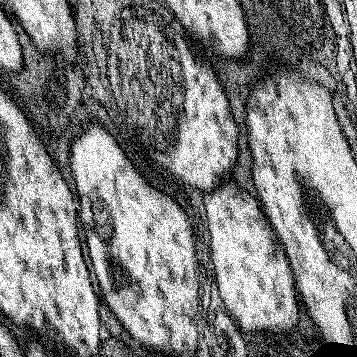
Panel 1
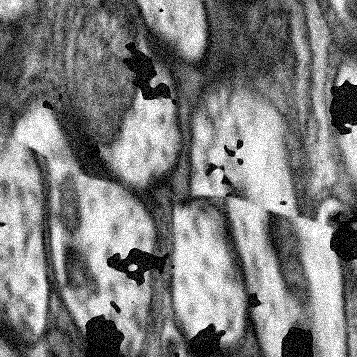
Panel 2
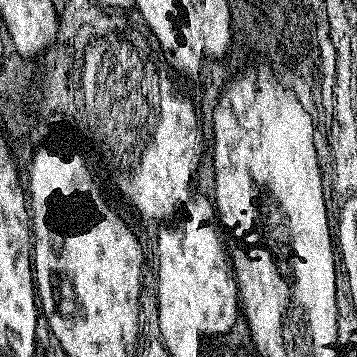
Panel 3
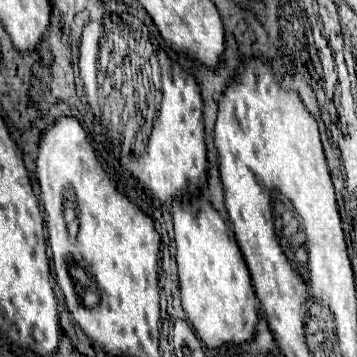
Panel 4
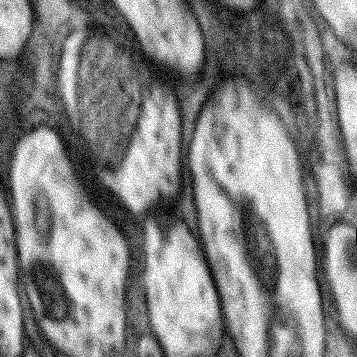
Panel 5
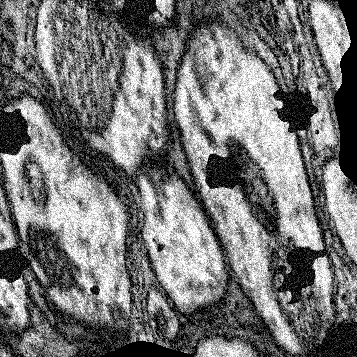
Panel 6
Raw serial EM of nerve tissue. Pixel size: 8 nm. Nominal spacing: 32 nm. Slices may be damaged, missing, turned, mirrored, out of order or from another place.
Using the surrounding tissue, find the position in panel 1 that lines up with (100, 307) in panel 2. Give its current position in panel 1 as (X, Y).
(150, 309)

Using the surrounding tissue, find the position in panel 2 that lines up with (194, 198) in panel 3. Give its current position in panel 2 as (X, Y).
(205, 208)

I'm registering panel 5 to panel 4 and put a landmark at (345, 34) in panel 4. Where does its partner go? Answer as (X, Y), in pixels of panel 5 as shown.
(326, 60)

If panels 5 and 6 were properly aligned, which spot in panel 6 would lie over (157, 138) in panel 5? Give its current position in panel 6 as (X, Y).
(141, 96)

